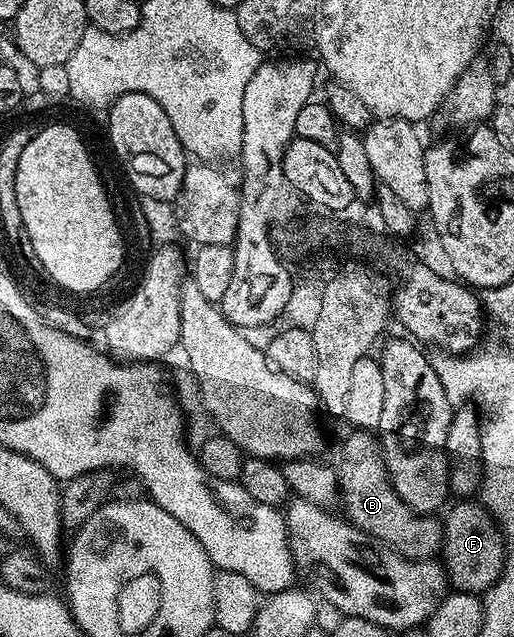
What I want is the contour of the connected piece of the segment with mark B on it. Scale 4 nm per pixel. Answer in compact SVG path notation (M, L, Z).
M352 429L347 433L351 434L344 436L339 446L339 462L335 466L339 493L345 506L347 502L347 521L401 556L434 559L443 549L443 522L430 514L414 514L409 504L397 496L387 474L383 450L372 431Z

